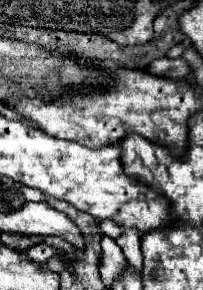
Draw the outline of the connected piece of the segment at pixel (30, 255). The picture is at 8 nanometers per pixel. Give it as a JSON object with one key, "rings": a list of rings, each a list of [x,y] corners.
{"rings":[[[40,243],[27,250],[23,250],[22,254],[29,260],[38,263],[45,263],[50,257],[55,255],[58,250],[47,244]]]}

